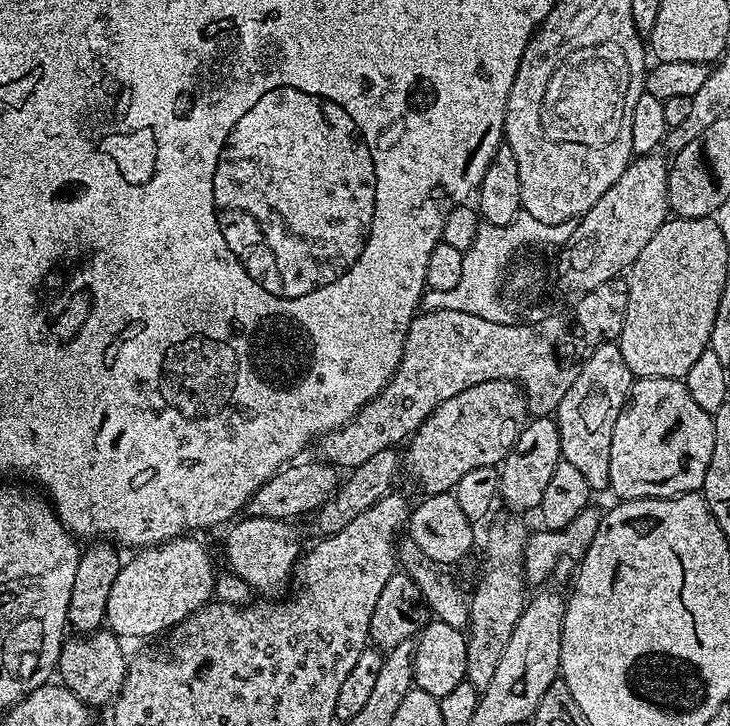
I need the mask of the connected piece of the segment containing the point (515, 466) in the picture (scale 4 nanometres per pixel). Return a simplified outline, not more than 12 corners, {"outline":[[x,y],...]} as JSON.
{"outline":[[552,416],[529,419],[498,466],[499,499],[539,509],[561,458]]}

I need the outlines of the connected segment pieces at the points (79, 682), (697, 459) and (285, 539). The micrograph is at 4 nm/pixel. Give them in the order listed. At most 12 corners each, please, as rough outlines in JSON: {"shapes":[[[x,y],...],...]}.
{"shapes":[[[111,630],[72,634],[58,676],[83,704],[111,705],[128,660]],[[642,378],[614,422],[621,501],[700,492],[713,413]],[[257,516],[227,529],[228,564],[276,588],[302,555],[295,523]]]}

